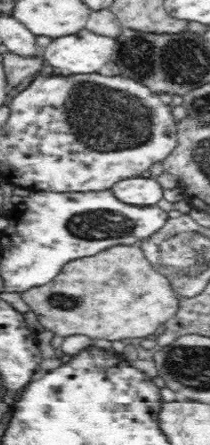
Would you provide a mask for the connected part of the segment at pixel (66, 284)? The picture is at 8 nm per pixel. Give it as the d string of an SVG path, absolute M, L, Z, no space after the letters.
M117 245L102 256L66 263L54 280L21 292L23 301L37 316L46 331L58 336L84 334L90 339L124 340L150 338L178 310L179 298L170 284L146 255L135 245Z

